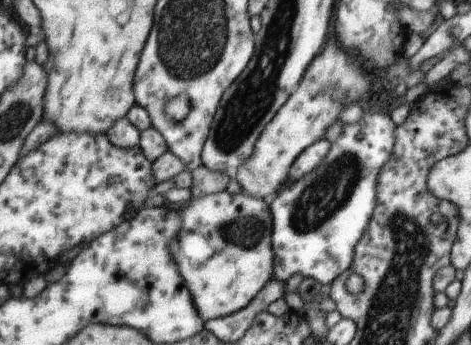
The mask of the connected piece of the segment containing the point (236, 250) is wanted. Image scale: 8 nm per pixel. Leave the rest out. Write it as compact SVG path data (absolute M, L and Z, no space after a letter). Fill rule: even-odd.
M224 190L216 195L206 195L204 199L192 197L182 211L185 215L185 231L181 243L175 246L175 252L197 301L197 309L207 323L210 319L226 317L244 309L272 277L270 233L273 233L273 217L270 217L270 207L255 195L234 194Z

